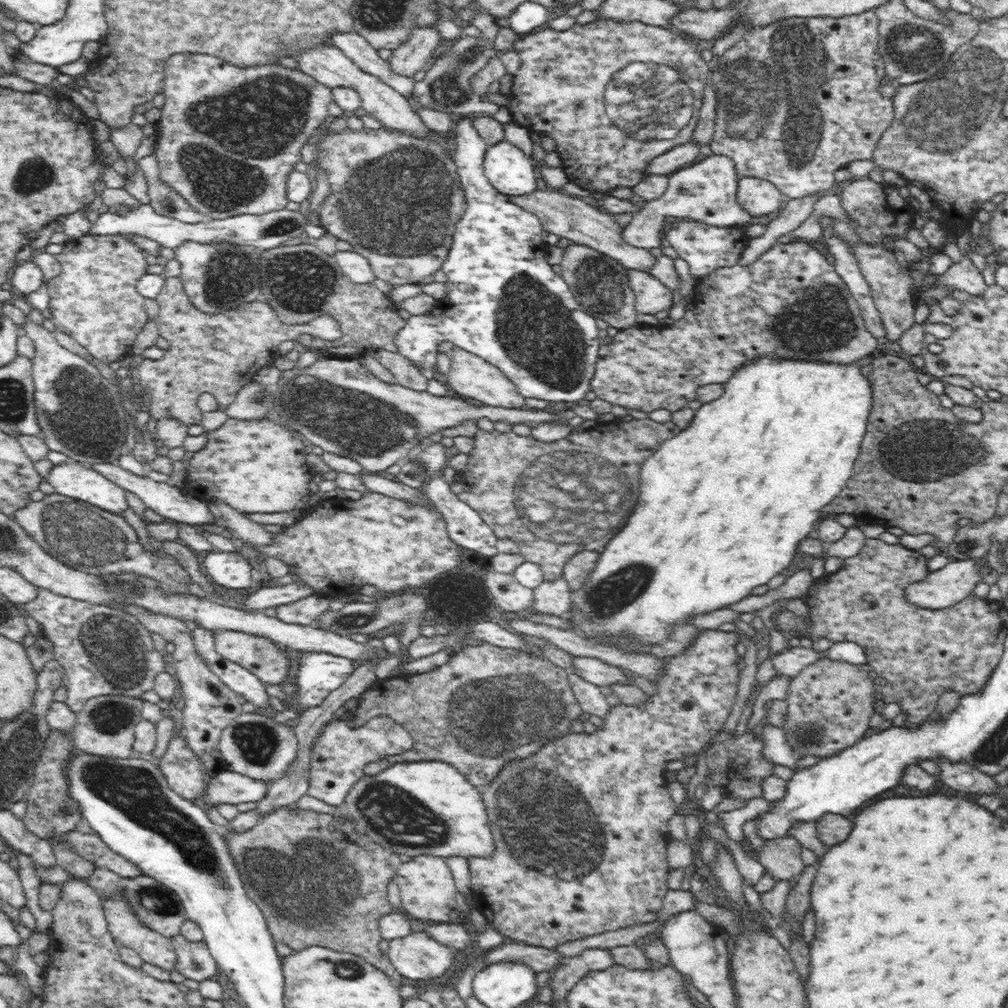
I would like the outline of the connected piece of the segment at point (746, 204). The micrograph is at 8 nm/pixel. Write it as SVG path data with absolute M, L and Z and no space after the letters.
M741 177L738 180L738 203L752 216L767 218L771 212L779 212L786 196L774 184L760 178Z

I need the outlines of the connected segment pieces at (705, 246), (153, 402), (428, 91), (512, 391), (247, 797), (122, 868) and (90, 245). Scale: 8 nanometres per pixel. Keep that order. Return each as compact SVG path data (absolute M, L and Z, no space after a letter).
M682 219L682 222L674 228L670 228L663 238L668 240L667 246L673 246L678 252L678 256L688 262L691 274L699 278L716 269L736 265L742 250L748 244L749 237L740 230L739 226L720 227L700 223L700 221Z
M166 277L164 286L160 288L155 301L159 306L156 319L159 336L170 342L169 349L160 360L145 360L139 367L136 387L147 390L150 400L150 414L154 418L172 418L184 424L200 424L202 411L196 405L196 399L204 392L209 392L216 398L218 409L224 410L236 396L236 392L250 382L250 378L266 364L271 365L278 353L278 346L286 340L295 341L300 334L313 335L322 340L338 341L342 338L342 328L336 319L330 315L322 315L312 319L310 323L286 326L275 310L266 301L253 301L241 304L235 309L223 313L208 314L196 309L184 292L183 284L178 277Z
M474 6L474 14L472 20L469 21L478 28L483 37L461 37L459 36L450 52L442 58L438 58L434 66L426 69L426 76L422 82L415 82L413 94L409 98L411 108L414 110L422 108L430 108L438 112L453 113L454 115L488 115L498 112L500 107L490 102L483 102L478 94L472 92L470 87L470 78L478 71L482 70L490 60L499 56L499 52L495 49L494 36L499 30L499 24L496 24L495 16L488 14L483 8Z
M455 347L449 354L451 367L447 374L447 380L452 390L462 394L466 400L480 400L483 405L502 408L526 407L525 397L520 394L517 386L497 366L458 347Z
M227 768L210 778L205 800L211 806L217 803L258 803L264 798L269 784L268 780L256 780Z
M70 830L61 836L65 842L69 842L71 847L86 860L103 866L122 878L136 878L143 874L142 870L121 854L114 852L98 835L90 833L80 833L80 831Z
M86 234L64 244L63 251L55 255L61 264L61 272L44 282L52 314L50 327L74 338L102 362L121 359L122 354L130 352L134 340L147 323L145 298L136 291L136 280L146 274L149 265L144 259L145 254L124 235Z

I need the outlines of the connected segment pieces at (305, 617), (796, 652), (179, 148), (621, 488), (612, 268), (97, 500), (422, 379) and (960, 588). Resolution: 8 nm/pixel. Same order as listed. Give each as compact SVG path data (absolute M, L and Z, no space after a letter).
M312 595L301 600L280 606L277 617L290 623L315 625L319 616L329 610L332 598Z
M791 647L787 651L772 655L772 663L777 674L795 677L804 668L823 659L825 654L805 647Z
M204 53L192 55L172 55L166 61L163 69L165 76L164 89L162 91L166 97L166 104L161 109L162 118L156 124L156 144L154 154L158 156L159 173L161 183L167 183L174 191L188 201L192 207L201 212L207 219L227 219L238 215L261 215L269 212L286 209L287 181L289 174L294 170L297 162L302 161L302 146L308 142L316 129L318 129L329 116L328 105L332 102L332 92L330 88L317 82L312 76L299 70L291 70L281 64L266 63L264 65L252 66L252 68L239 68L238 65L228 64L219 57L210 56Z
M615 418L611 423L602 423L589 431L571 433L566 439L547 443L534 439L532 435L518 436L512 431L500 433L495 430L485 432L480 429L476 436L473 437L475 445L471 453L468 454L467 464L462 472L464 488L462 492L456 495L480 515L481 520L488 524L488 527L496 534L498 539L510 538L514 540L518 544L521 551L520 554L525 557L525 560L538 564L541 567L545 580L554 580L558 576L563 576L564 566L573 555L581 551L593 551L600 554L607 547L608 542L615 539L616 534L627 524L628 516L632 514L633 508L636 508L640 470L643 462L648 460L648 456L658 449L665 440L676 436L680 431L681 428L672 421L658 423L650 418L642 420L620 420Z
M574 243L564 251L559 267L561 268L560 276L572 289L572 294L584 311L618 330L638 326L636 318L638 312L634 305L635 297L628 282L625 266L593 248Z
M78 461L54 465L46 480L56 493L98 506L106 512L121 515L129 511L126 490Z
M386 349L371 350L371 355L383 364L392 374L396 382L403 387L424 392L428 388L429 378L418 371L405 356L399 352Z
M953 560L944 568L932 571L924 580L906 588L908 602L940 610L962 602L971 596L982 581L980 568L971 560Z

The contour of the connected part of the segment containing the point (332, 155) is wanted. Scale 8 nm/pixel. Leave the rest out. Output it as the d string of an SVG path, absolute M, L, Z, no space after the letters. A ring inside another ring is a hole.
M365 127L360 132L346 129L341 134L330 130L318 142L318 160L332 186L328 198L319 206L321 226L337 239L347 240L352 251L364 255L375 276L383 278L391 286L398 286L420 283L423 278L441 269L453 243L456 223L464 214L466 205L456 163L444 146L429 138L416 138L384 128L371 130ZM376 172L384 174L384 184L380 186L378 196Z

